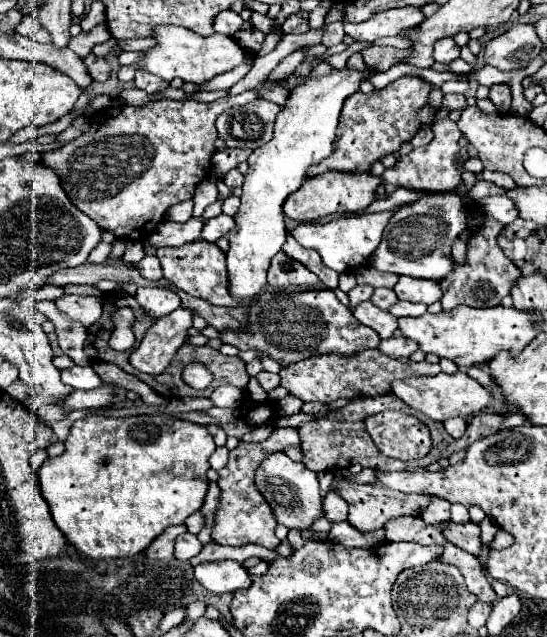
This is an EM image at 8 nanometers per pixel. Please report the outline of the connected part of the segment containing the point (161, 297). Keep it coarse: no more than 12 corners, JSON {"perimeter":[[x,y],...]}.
{"perimeter":[[165,286],[139,288],[139,304],[155,318],[177,310],[181,298]]}

